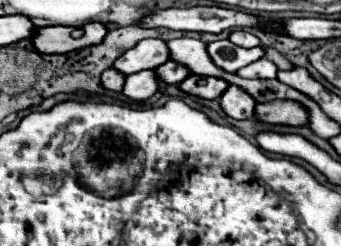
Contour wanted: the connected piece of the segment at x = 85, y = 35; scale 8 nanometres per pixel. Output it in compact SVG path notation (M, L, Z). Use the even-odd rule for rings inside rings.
M93 21L83 27L41 27L33 43L39 53L69 53L75 49L83 49L87 45L97 45L107 35L103 23Z

